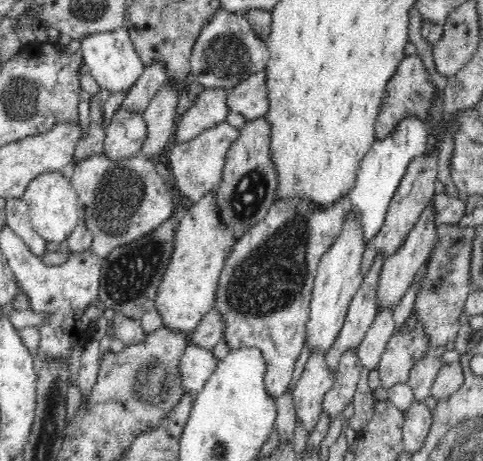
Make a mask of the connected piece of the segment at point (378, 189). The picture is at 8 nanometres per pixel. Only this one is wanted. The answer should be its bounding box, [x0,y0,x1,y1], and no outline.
[347,116,429,244]

